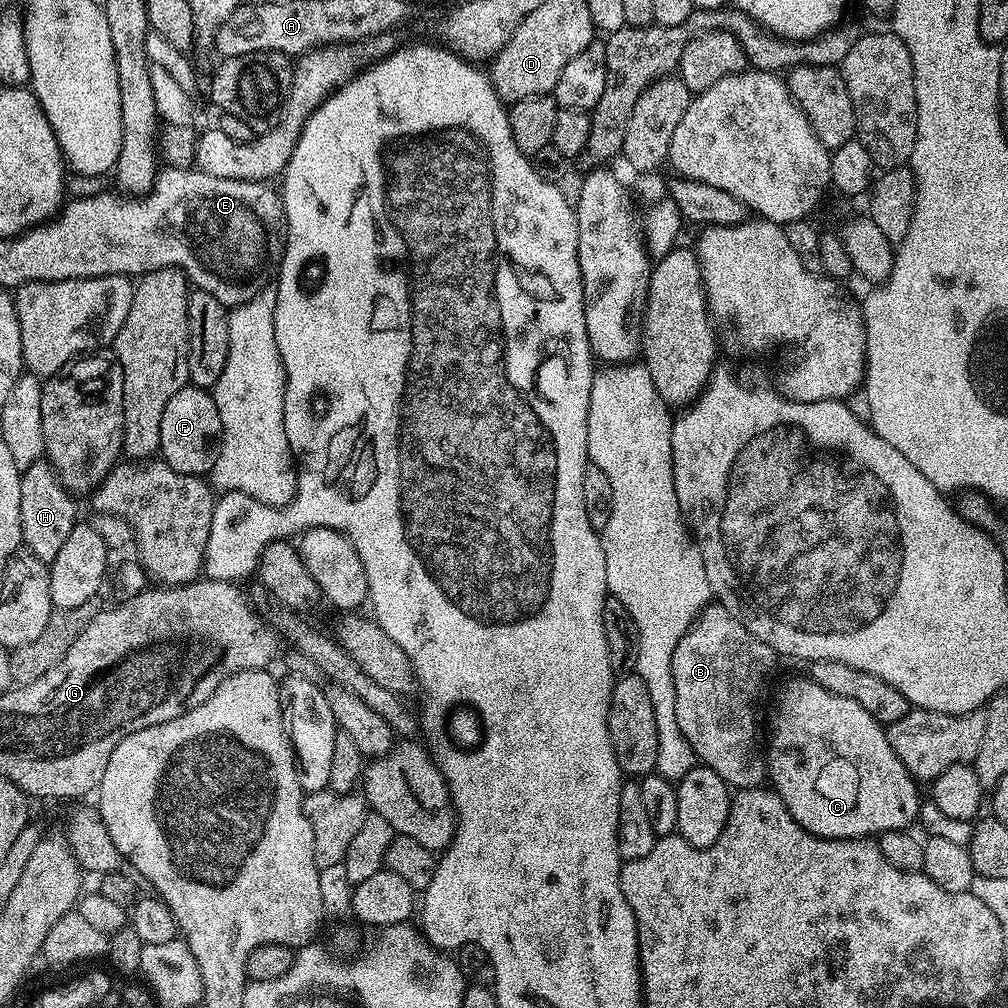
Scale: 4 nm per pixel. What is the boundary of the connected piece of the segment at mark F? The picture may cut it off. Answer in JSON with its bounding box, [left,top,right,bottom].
[159,386,222,477]

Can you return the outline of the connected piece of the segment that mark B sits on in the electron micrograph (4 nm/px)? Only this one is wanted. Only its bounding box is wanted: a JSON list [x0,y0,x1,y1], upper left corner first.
[672,602,778,789]

